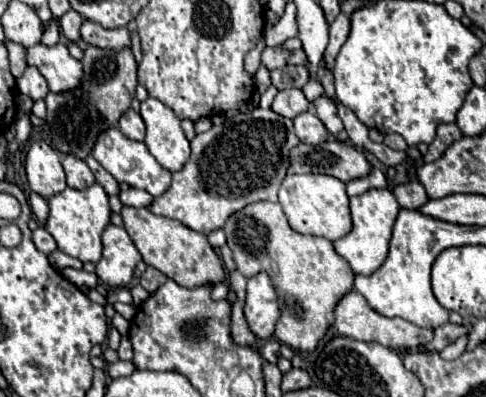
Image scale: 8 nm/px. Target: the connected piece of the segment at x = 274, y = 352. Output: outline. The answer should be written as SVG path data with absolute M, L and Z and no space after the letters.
M275 338L267 340L267 344L261 348L261 356L267 360L267 362L277 362L277 356L279 356L279 342Z

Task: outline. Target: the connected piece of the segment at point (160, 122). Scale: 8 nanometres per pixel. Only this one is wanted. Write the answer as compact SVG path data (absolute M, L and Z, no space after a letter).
M147 98L141 102L141 116L147 124L145 144L149 152L163 168L171 172L179 170L189 158L189 140L177 114L157 98Z

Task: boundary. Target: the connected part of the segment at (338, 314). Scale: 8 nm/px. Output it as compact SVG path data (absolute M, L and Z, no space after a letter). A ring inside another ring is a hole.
M351 290L347 296L343 296L343 300L337 304L335 308L335 326L333 326L339 334L345 334L353 340L361 340L361 342L377 342L381 346L387 346L391 350L397 350L397 352L405 352L409 348L417 348L417 346L423 346L427 342L433 340L433 330L431 328L419 328L411 322L405 322L405 320L399 320L399 318L387 318L379 312L375 312L367 300Z

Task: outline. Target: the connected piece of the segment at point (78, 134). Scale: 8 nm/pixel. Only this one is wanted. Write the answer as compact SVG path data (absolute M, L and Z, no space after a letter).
M89 46L85 50L81 64L83 64L83 80L79 82L77 88L61 94L55 92L47 94L45 122L49 124L51 130L49 144L59 154L71 152L71 156L85 160L93 152L97 136L103 130L117 126L121 114L131 108L131 100L135 98L135 86L137 86L137 64L129 48L127 52L111 52L95 46Z

